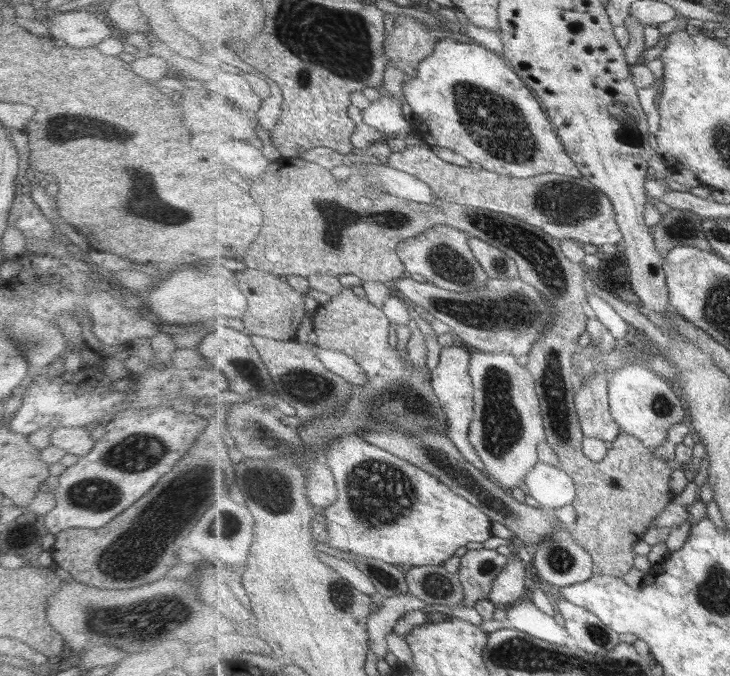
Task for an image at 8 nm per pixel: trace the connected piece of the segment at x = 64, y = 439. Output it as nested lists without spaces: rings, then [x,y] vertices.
[[[89,426],[54,428],[49,434],[49,445],[61,448],[67,454],[77,457],[93,448],[93,440],[89,435]]]

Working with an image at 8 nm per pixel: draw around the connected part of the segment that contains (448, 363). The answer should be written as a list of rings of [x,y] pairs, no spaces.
[[[457,341],[450,347],[441,348],[439,363],[431,371],[431,384],[434,387],[437,396],[439,396],[441,406],[443,406],[445,410],[445,414],[449,416],[447,435],[452,439],[456,446],[464,452],[464,456],[467,457],[469,461],[494,480],[491,473],[485,470],[485,463],[481,461],[479,453],[475,451],[473,443],[469,440],[469,428],[475,416],[474,383],[470,374],[471,359],[472,350]]]

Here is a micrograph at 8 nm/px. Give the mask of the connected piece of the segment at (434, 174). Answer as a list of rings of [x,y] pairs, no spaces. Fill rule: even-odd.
[[[409,145],[404,151],[391,153],[388,165],[419,178],[433,189],[435,197],[460,205],[485,208],[521,219],[541,228],[557,241],[573,239],[595,247],[623,246],[624,234],[617,224],[616,208],[609,196],[585,179],[547,173],[529,179],[499,175],[485,168],[476,170],[445,162],[433,147]]]

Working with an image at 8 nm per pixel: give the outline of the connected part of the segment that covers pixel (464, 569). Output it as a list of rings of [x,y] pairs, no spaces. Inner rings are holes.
[[[472,549],[463,551],[459,554],[459,565],[457,575],[459,582],[463,586],[465,598],[462,605],[473,607],[479,600],[489,599],[489,593],[493,589],[493,581],[504,570],[505,566],[510,562],[510,555],[499,554],[496,549]]]

